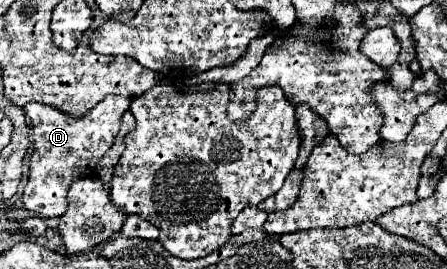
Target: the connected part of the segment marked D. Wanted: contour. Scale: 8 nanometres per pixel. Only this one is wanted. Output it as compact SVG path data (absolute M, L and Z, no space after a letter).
M105 97L87 115L71 117L51 105L27 103L23 111L33 125L35 149L29 159L29 179L23 191L23 205L41 217L61 217L67 209L65 195L71 181L95 175L95 167L113 145L121 117L129 105L129 97Z

